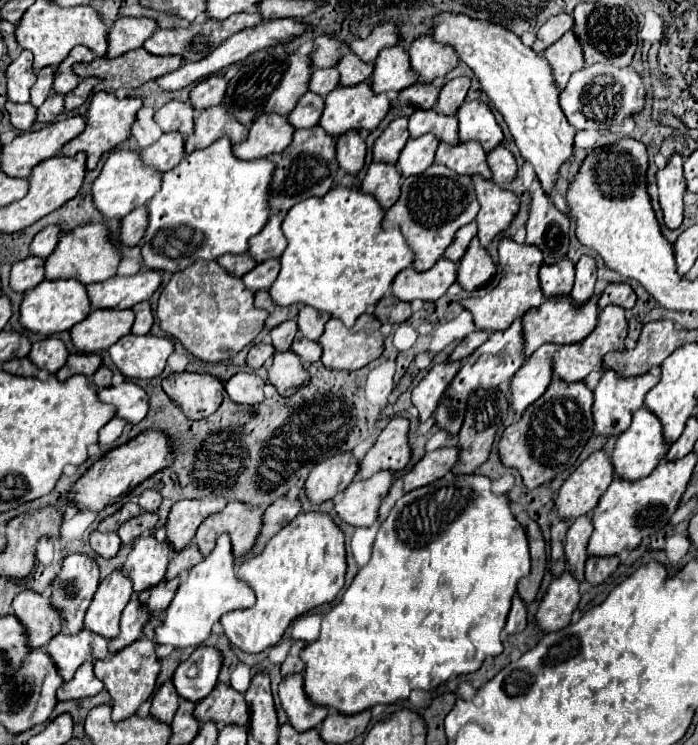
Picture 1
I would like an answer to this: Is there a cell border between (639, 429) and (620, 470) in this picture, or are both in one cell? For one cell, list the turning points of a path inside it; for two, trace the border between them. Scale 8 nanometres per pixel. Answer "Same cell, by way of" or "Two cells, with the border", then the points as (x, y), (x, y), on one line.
Same cell, by way of (646, 435)

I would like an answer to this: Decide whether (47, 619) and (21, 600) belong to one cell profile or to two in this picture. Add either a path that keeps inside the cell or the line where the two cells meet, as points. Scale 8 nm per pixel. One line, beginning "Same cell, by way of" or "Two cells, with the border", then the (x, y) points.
Same cell, by way of (33, 609)

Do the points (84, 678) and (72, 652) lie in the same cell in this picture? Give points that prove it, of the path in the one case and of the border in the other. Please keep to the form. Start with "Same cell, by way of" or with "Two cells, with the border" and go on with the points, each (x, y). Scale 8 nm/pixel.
Two cells, with the border (64, 682), (72, 680), (72, 678), (74, 678), (76, 670), (78, 670), (78, 668), (82, 666), (82, 664), (85, 664), (86, 662), (93, 663)

